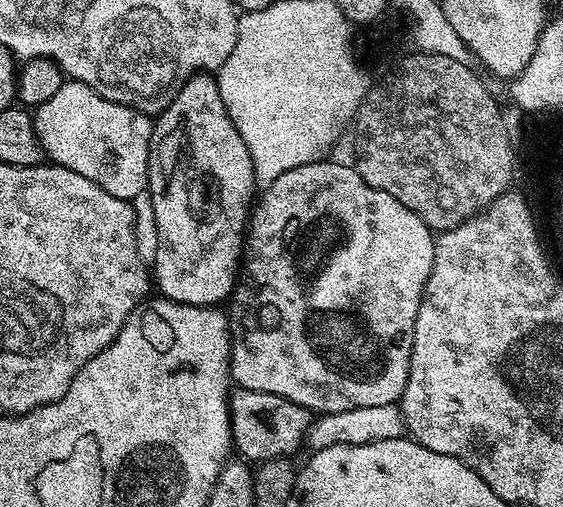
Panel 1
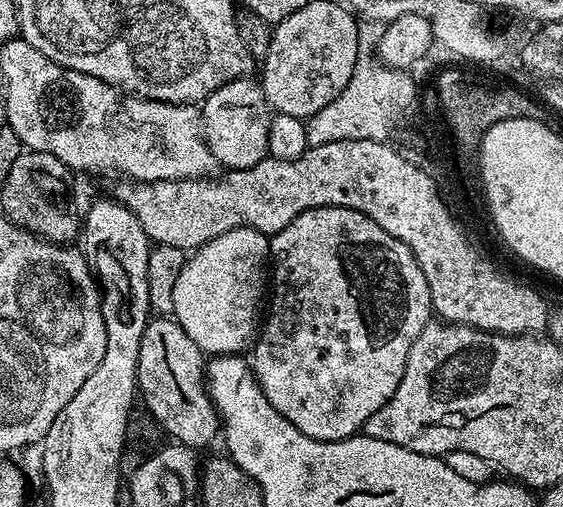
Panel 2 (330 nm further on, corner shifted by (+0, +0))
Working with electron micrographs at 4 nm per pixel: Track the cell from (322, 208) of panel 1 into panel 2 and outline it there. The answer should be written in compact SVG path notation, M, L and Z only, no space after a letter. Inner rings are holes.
M349 208L306 210L298 214L298 218L290 222L290 226L278 230L270 238L270 299L266 304L262 327L250 352L250 367L252 373L256 375L262 394L266 394L270 406L274 406L274 410L278 410L278 414L282 414L286 422L290 422L298 430L302 430L302 434L315 440L345 440L347 436L357 435L370 418L370 414L378 414L378 410L386 406L394 390L398 390L398 382L402 382L402 374L406 370L406 358L410 358L410 346L414 346L414 338L422 334L422 330L433 316L426 274L422 274L422 266L418 266L412 251L402 242L398 242L398 238L386 234L386 230L378 226L378 222L366 218L366 214L358 210Z

